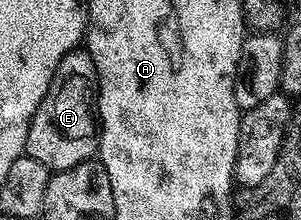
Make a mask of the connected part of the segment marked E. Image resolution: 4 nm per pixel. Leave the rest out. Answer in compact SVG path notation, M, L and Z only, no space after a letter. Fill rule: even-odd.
M75 50L64 54L56 66L56 74L48 86L48 94L40 102L32 122L28 126L25 155L36 158L51 173L63 172L77 164L83 164L91 159L98 151L99 121L96 119L96 85L98 75L92 58L84 50Z

